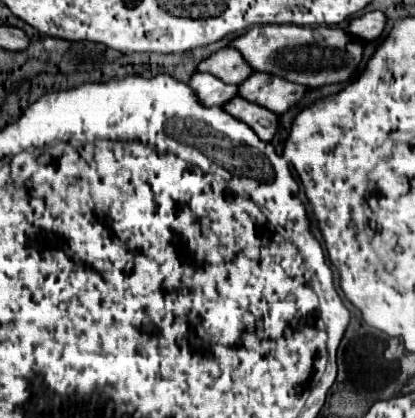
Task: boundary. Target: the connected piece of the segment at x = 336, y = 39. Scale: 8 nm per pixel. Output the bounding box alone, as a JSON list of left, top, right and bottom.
[230,25,362,87]

